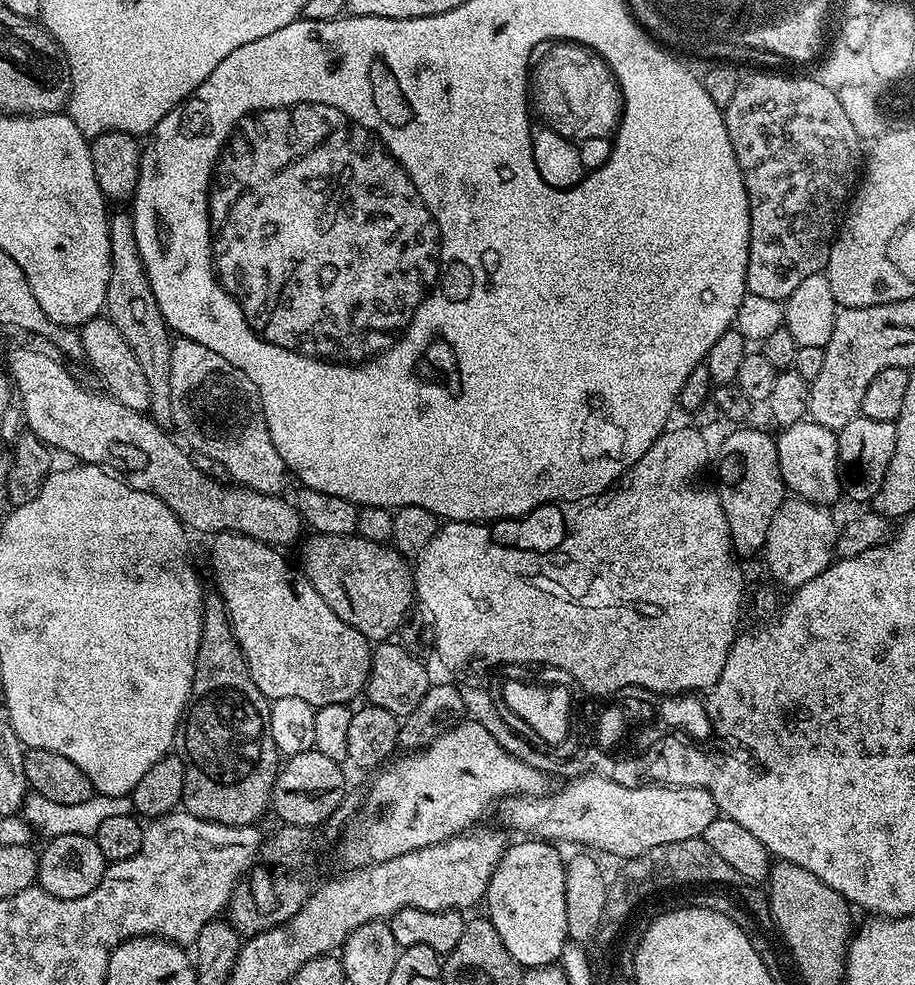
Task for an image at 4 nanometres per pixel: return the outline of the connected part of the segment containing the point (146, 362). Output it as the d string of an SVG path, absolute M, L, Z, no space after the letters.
M113 211L108 218L110 226L110 282L106 288L104 308L106 319L126 338L126 346L134 350L134 359L146 377L149 406L147 415L160 429L171 425L172 407L170 406L170 350L173 337L168 323L158 310L154 290L148 281L148 271L144 269L142 258L138 254L138 242L134 238L134 226L127 211Z

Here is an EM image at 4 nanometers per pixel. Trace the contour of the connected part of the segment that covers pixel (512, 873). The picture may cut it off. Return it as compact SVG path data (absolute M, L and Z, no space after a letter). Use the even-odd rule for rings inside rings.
M524 838L521 844L505 847L488 883L487 919L491 920L498 938L525 969L555 964L564 945L569 943L566 930L565 861L553 845L539 838Z

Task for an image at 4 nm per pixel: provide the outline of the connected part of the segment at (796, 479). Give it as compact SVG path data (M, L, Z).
M811 420L787 425L780 432L775 441L785 489L793 497L821 506L832 506L830 504L836 499L841 499L842 477L837 462L837 433Z

